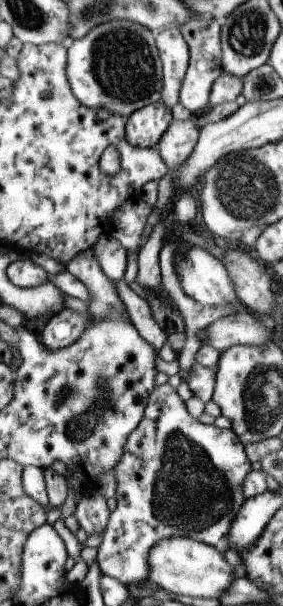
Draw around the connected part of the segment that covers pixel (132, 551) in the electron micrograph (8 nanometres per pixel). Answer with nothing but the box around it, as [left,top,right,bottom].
[96,386,252,587]

